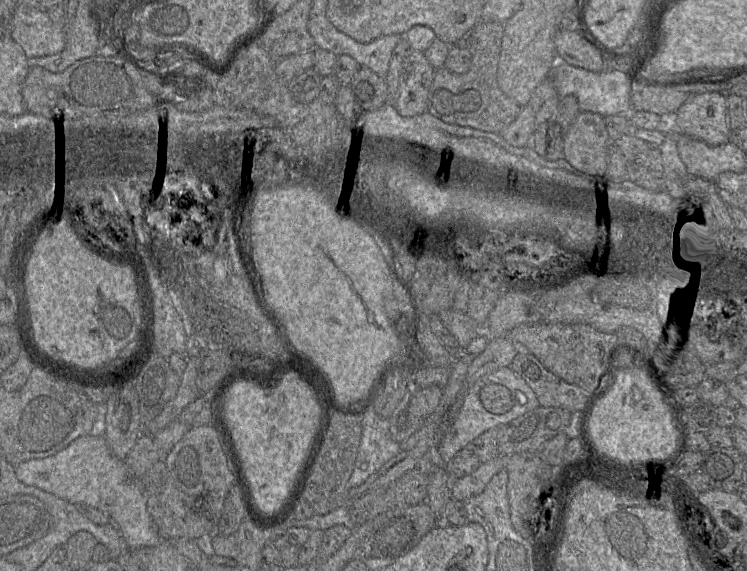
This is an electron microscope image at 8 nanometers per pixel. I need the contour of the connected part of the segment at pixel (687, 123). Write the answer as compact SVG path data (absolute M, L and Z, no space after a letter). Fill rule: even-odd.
M719 92L700 93L676 111L676 131L710 146L729 141L726 96Z

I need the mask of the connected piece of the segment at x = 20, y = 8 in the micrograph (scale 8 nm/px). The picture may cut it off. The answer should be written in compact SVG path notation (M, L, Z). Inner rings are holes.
M18 5L12 18L12 37L22 47L29 59L55 55L65 48L65 28L58 28L51 21L48 10L28 5Z

